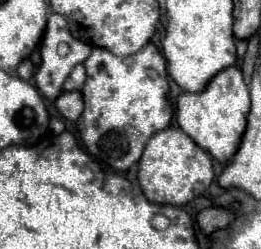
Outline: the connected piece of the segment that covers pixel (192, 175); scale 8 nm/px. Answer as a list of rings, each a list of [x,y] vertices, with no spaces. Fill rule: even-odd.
[[[167,127],[151,135],[145,151],[139,159],[139,185],[143,195],[151,203],[159,205],[185,205],[195,197],[203,195],[211,185],[215,173],[207,151],[203,151],[187,133],[179,127]]]

